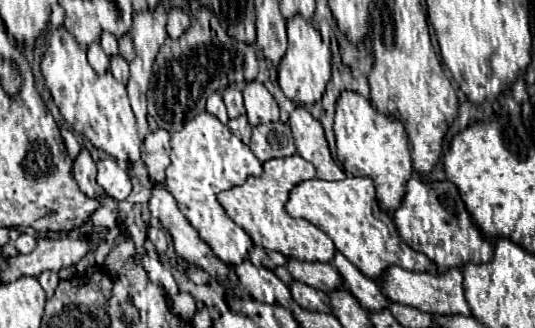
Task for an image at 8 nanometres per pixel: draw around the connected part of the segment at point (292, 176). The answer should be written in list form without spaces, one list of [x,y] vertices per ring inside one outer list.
[[[293,154],[287,158],[273,158],[263,164],[261,176],[249,176],[249,180],[245,180],[245,184],[219,192],[217,200],[225,208],[227,216],[235,224],[239,224],[251,236],[251,240],[255,244],[259,244],[267,250],[281,252],[287,258],[293,256],[293,258],[305,260],[305,262],[313,262],[313,260],[331,262],[333,254],[335,254],[333,240],[323,230],[313,226],[311,222],[291,218],[283,206],[289,198],[289,192],[299,182],[311,180],[311,178],[315,178],[315,168],[311,162],[303,160],[299,154]]]

